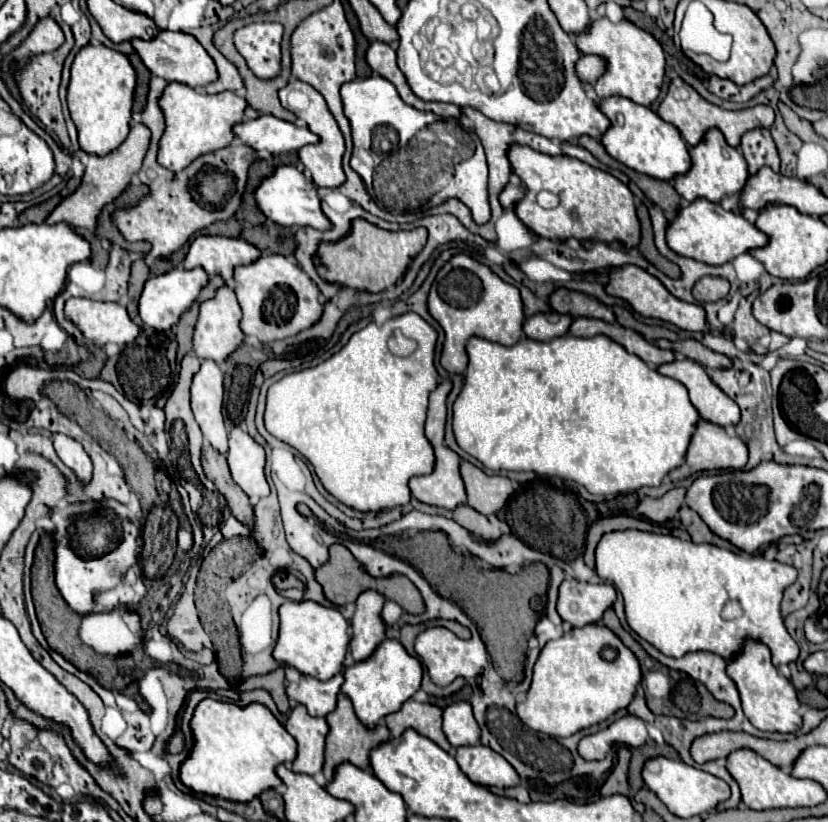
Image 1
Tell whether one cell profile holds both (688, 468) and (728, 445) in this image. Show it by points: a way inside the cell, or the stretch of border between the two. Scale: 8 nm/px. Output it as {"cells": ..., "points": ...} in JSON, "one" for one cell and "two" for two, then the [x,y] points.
{"cells":"one","points":[[712,461]]}

